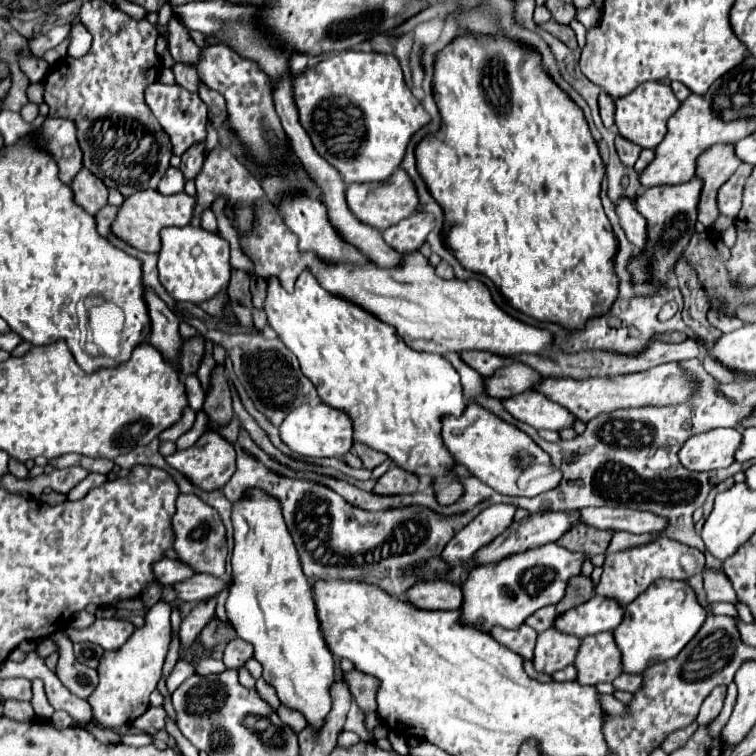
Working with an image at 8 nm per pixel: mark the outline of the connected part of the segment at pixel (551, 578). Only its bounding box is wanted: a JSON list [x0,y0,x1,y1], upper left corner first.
[463,542,587,632]

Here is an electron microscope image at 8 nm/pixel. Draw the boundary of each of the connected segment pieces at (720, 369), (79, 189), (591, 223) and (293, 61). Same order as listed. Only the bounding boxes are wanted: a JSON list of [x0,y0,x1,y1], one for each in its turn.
[[703,356,735,384],[71,168,107,214],[415,36,619,330],[289,54,307,78]]

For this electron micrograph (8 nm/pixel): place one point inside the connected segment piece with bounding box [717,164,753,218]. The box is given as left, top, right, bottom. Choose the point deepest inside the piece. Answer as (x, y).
(729, 198)

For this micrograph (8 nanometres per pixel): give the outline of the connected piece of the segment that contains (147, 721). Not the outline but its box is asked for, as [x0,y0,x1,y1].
[133,706,167,731]

